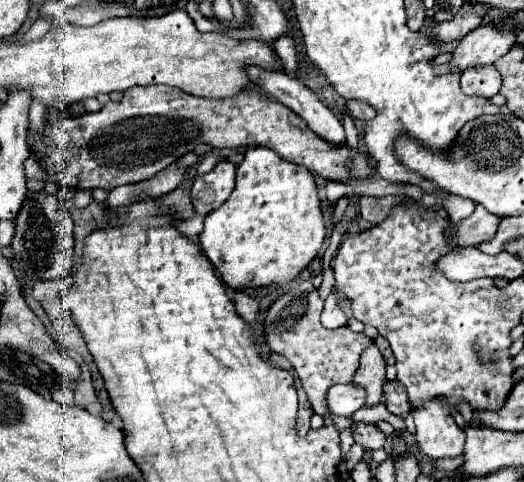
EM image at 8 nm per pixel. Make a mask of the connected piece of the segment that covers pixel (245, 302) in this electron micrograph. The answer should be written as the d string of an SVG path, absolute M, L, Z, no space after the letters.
M230 289L230 295L232 295L232 303L236 307L236 313L246 321L246 323L252 323L256 313L258 313L258 301L254 297L248 297L244 291L232 291Z

